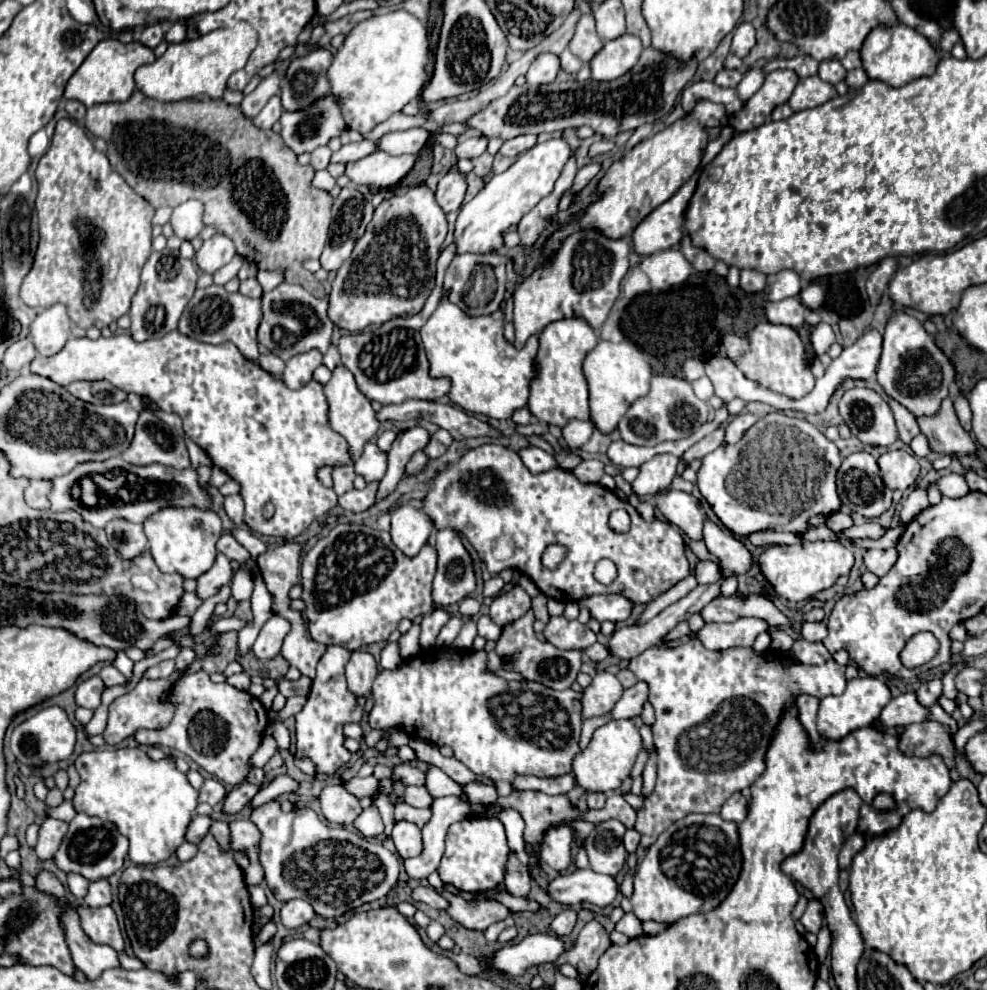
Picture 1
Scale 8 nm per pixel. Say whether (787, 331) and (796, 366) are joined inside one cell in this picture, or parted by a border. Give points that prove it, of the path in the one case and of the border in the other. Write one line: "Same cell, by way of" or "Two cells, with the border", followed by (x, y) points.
Same cell, by way of (789, 349)

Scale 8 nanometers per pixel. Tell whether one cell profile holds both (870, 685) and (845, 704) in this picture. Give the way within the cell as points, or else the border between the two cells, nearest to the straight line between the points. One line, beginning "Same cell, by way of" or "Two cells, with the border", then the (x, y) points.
Same cell, by way of (846, 700)

